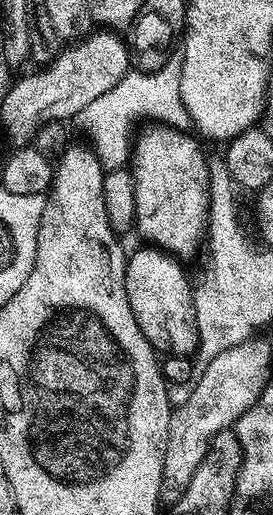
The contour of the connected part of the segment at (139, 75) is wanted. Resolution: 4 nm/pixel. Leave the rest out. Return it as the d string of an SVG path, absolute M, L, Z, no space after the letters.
M177 54L169 56L168 62L157 71L130 70L111 90L95 98L75 117L75 124L89 138L88 143L104 170L113 171L128 163L131 153L129 128L141 116L178 130L186 129L190 125L189 115L183 106L182 91L179 90L181 70L181 57Z

